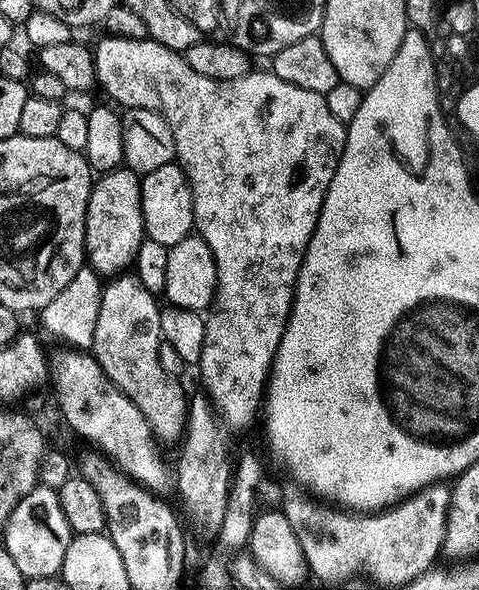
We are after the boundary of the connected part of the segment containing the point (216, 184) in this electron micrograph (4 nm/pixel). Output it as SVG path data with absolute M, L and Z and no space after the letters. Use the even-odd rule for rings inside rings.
M103 37L99 46L93 47L95 73L100 86L106 88L106 94L119 107L135 110L151 110L162 115L162 119L170 124L170 131L174 137L174 152L177 165L186 173L186 183L190 186L190 195L194 201L194 224L197 233L208 244L218 269L218 288L214 295L212 309L206 318L206 335L202 349L202 382L205 393L212 403L213 409L220 415L221 421L234 430L242 430L253 418L254 412L263 405L264 391L268 386L268 375L272 369L274 355L278 352L278 344L282 341L282 334L290 317L290 308L294 301L294 288L298 281L298 270L302 267L302 259L306 256L306 249L310 237L318 227L318 214L322 210L322 202L334 179L334 170L338 167L338 160L346 149L346 126L332 112L328 112L326 95L308 92L308 88L296 88L296 84L288 84L288 80L280 80L272 72L266 74L262 70L240 76L236 80L216 80L208 76L200 76L188 63L179 51L164 48L164 44L145 38L116 38Z

